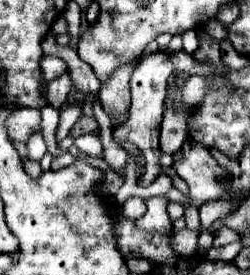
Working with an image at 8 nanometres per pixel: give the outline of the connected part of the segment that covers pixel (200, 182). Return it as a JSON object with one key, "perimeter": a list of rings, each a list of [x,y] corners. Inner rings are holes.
{"perimeter":[[[191,137],[181,147],[181,157],[173,163],[173,169],[177,169],[177,175],[187,181],[189,195],[181,195],[181,191],[173,187],[167,193],[169,201],[177,201],[185,207],[201,207],[209,201],[221,199],[221,195],[227,191],[227,185],[231,183],[231,173],[221,167],[215,157],[201,145],[195,143]]]}

